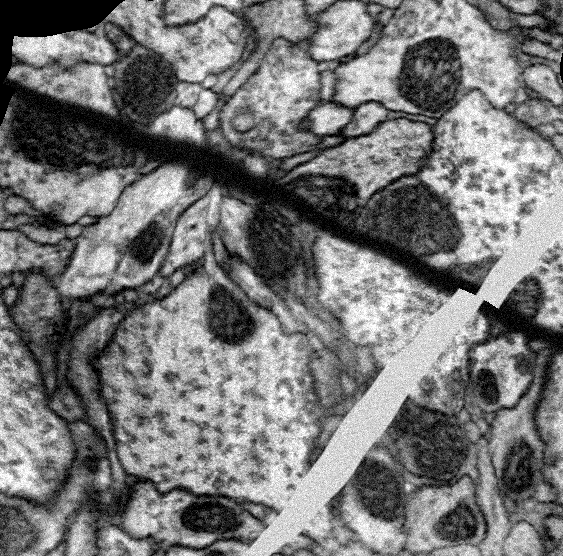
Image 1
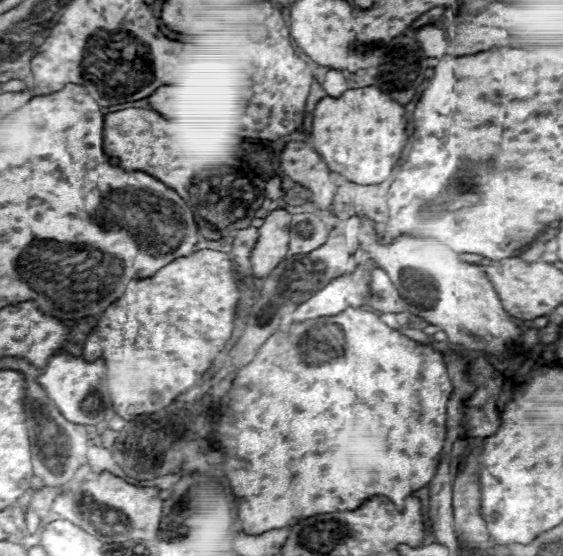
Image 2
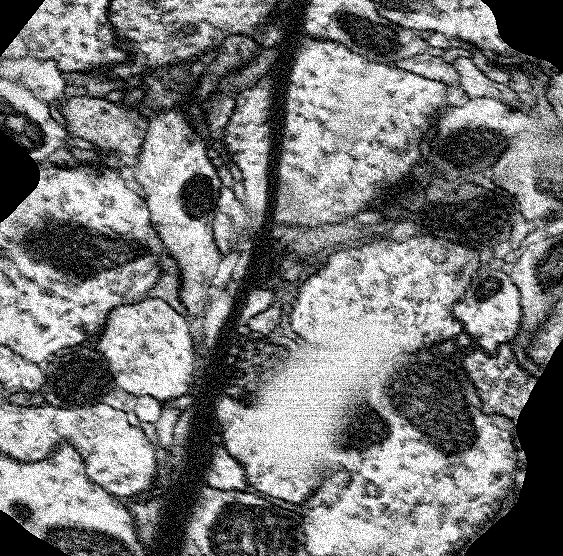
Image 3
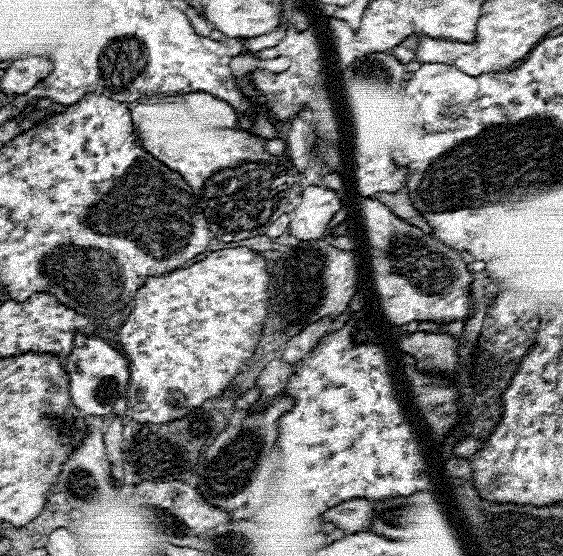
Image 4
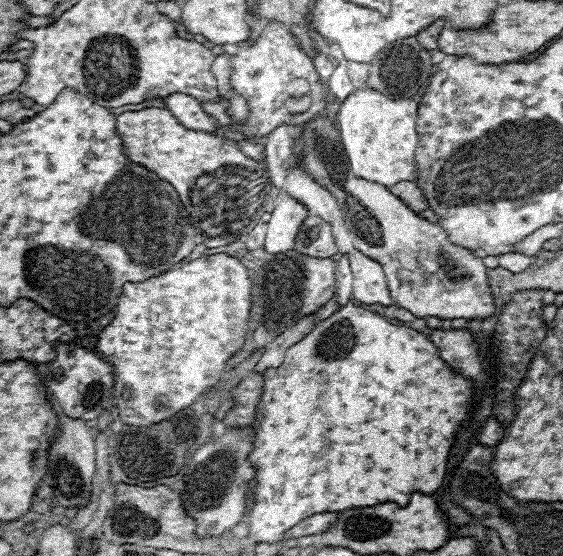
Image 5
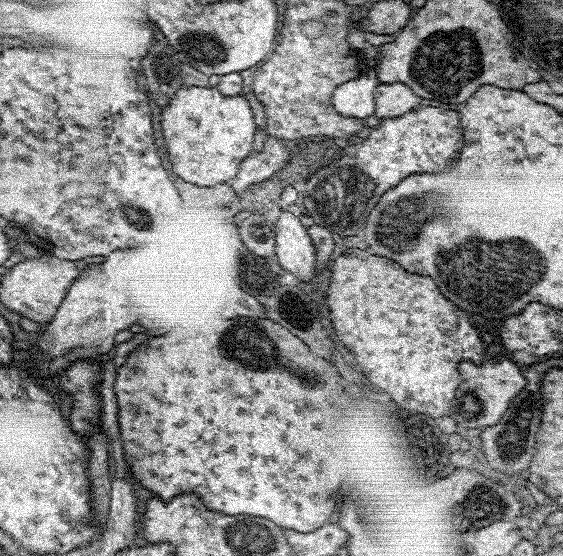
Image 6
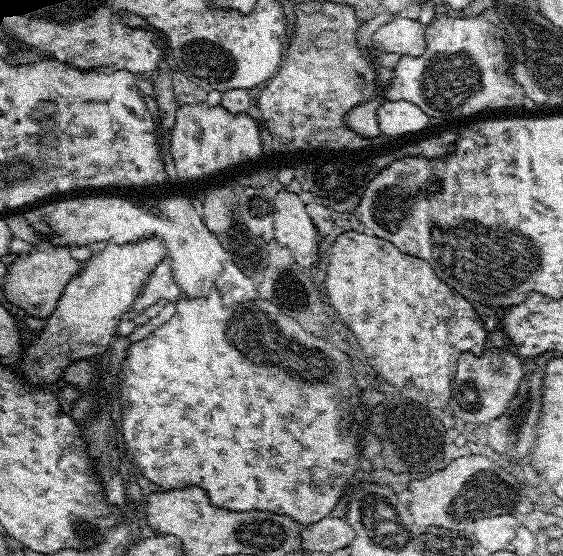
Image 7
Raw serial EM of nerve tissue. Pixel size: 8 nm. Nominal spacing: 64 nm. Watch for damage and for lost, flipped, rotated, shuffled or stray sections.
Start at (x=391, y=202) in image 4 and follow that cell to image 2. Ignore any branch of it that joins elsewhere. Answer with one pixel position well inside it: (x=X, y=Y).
(x=372, y=201)

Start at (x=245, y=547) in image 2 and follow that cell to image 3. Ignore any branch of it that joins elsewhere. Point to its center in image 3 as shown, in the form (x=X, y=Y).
(x=433, y=67)

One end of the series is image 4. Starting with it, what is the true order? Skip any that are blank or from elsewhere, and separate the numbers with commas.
4, 5, 1, 3, 2, 6, 7

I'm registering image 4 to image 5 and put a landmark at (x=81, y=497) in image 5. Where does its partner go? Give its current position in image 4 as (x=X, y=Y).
(x=90, y=494)

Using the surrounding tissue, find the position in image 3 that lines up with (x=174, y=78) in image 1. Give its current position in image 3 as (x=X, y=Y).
(x=98, y=402)

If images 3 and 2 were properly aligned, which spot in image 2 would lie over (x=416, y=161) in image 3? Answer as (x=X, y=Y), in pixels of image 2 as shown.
(x=231, y=457)

